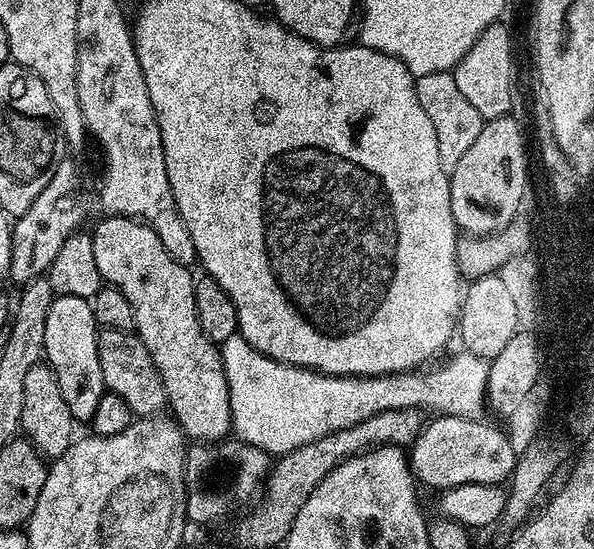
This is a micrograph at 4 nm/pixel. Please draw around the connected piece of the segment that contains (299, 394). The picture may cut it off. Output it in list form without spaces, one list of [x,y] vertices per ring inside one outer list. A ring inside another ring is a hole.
[[[240,334],[232,335],[223,341],[220,350],[228,381],[230,408],[234,422],[233,434],[243,443],[256,445],[256,449],[265,451],[271,457],[287,455],[292,449],[300,449],[300,445],[308,445],[320,437],[328,437],[330,433],[348,429],[368,417],[390,409],[420,407],[427,413],[473,419],[481,416],[482,407],[484,411],[487,406],[486,382],[490,363],[474,356],[468,350],[463,350],[462,355],[456,356],[447,367],[442,367],[439,371],[415,369],[404,371],[401,375],[323,375],[322,372],[312,371],[308,367],[293,367],[276,361],[251,347],[250,342]]]

